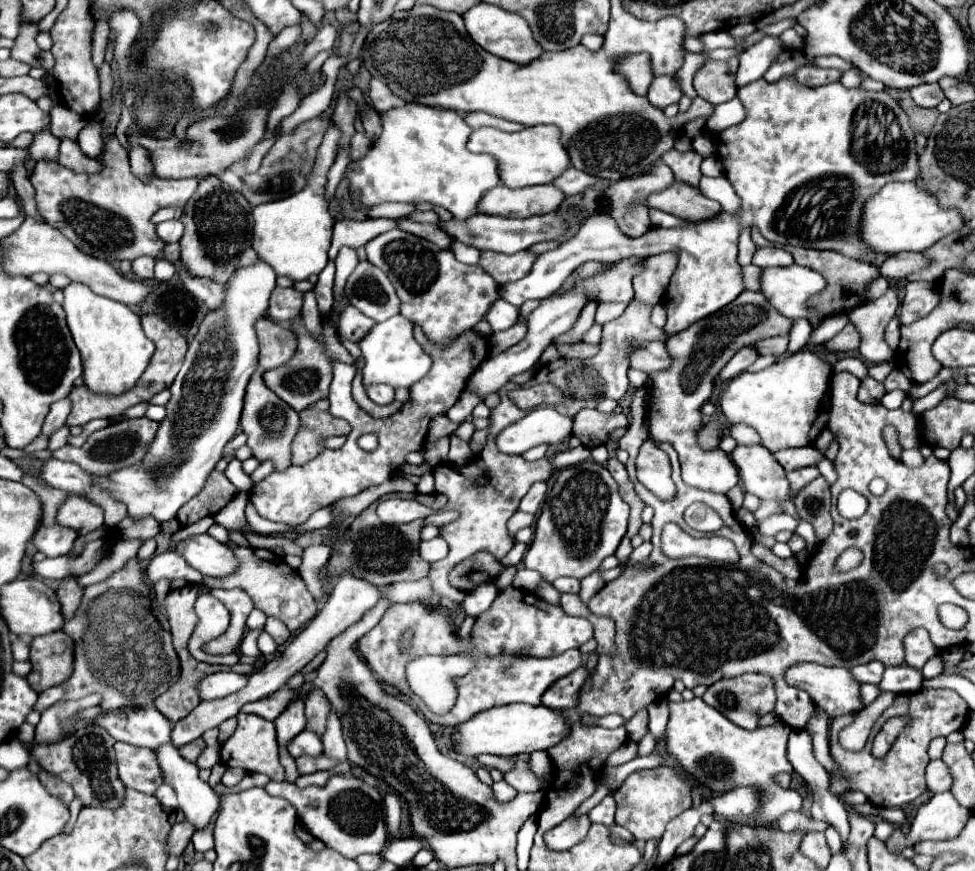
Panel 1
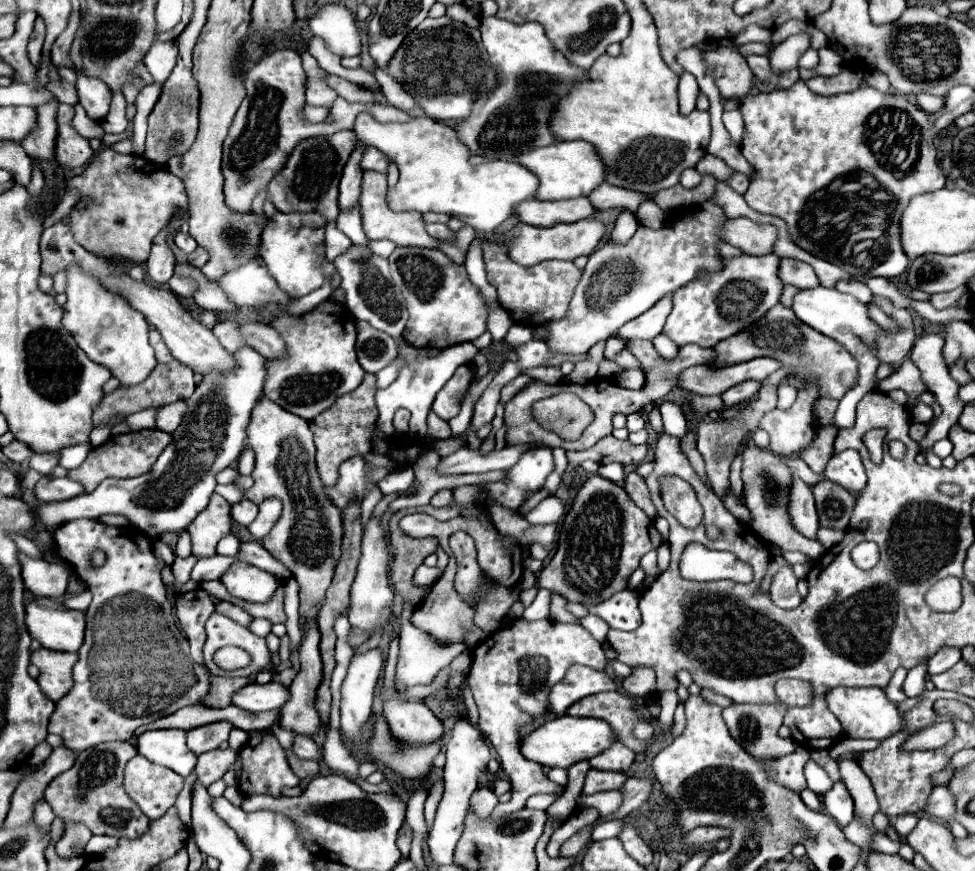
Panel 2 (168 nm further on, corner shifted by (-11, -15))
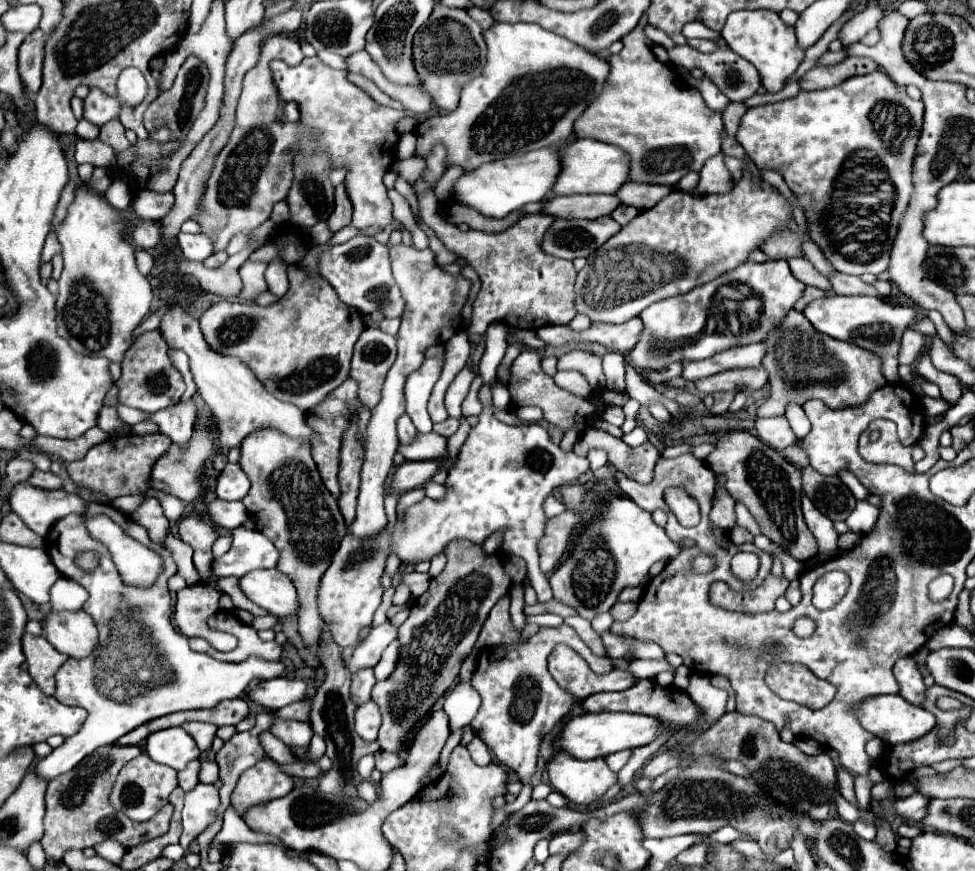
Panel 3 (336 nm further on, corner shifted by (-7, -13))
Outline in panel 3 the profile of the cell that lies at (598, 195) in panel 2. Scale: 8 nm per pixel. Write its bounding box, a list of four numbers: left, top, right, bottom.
[614,182,672,210]

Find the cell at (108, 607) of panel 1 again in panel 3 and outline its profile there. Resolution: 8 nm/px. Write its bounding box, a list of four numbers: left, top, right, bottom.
[34,504,284,780]

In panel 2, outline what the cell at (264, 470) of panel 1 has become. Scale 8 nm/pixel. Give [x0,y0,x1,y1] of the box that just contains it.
[232,498,258,526]

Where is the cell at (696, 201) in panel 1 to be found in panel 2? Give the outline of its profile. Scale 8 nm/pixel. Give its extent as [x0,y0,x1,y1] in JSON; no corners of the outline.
[722,218,778,254]

